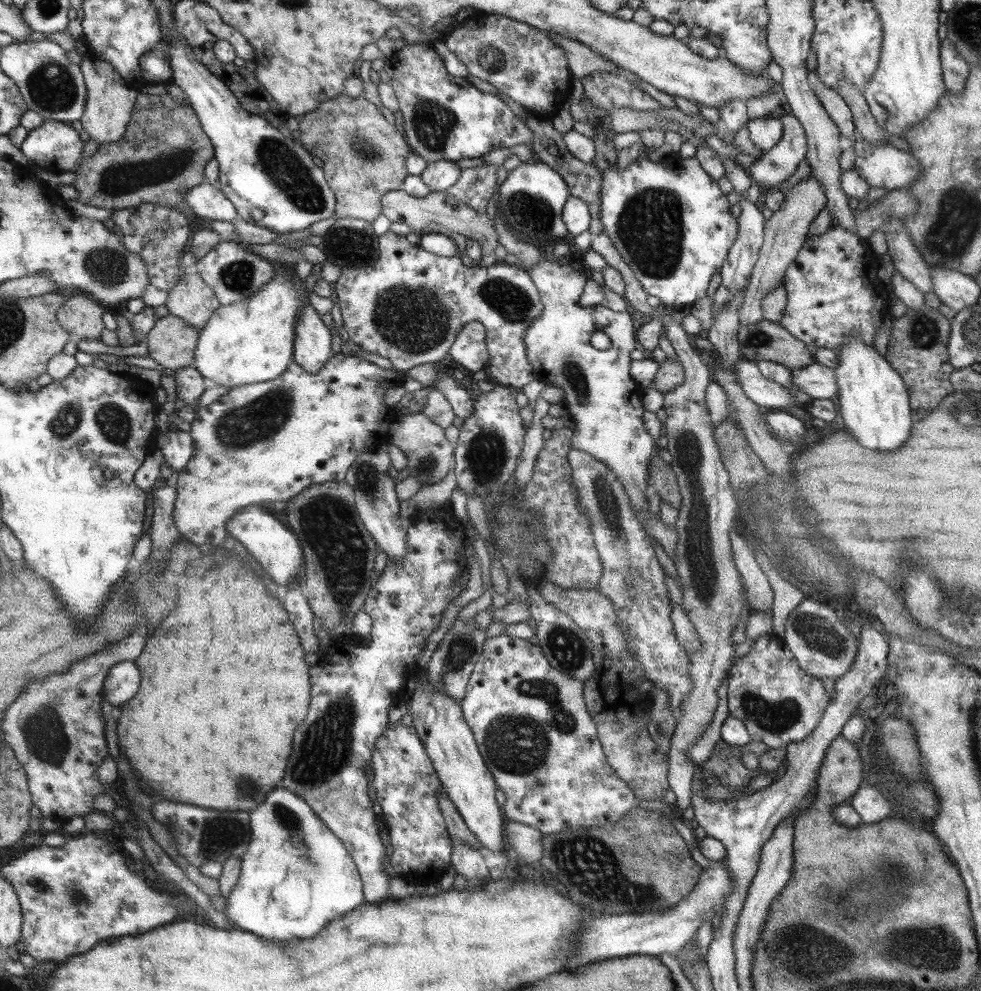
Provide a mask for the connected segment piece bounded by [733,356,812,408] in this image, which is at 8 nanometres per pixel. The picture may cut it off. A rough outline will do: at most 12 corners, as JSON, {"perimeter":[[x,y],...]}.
{"perimeter":[[739,358],[733,368],[748,398],[764,408],[807,407],[812,397],[789,391]]}

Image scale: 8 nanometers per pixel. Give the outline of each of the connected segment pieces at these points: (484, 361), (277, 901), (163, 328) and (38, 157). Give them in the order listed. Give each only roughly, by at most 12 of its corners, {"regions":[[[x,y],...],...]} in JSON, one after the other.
{"regions":[[[467,323],[448,363],[473,374],[489,362],[487,333]],[[279,786],[224,912],[267,942],[365,901],[345,843]],[[168,314],[146,335],[150,358],[193,364],[201,332]],[[47,122],[21,149],[52,172],[81,166],[84,140],[68,123]]]}

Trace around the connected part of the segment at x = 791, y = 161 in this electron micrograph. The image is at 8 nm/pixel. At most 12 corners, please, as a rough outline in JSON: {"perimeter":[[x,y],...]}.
{"perimeter":[[788,111],[781,139],[747,168],[752,181],[775,189],[796,172],[807,136]]}

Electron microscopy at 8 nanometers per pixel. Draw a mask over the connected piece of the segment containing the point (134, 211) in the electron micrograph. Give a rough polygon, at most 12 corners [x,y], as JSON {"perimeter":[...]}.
{"perimeter":[[139,203],[110,224],[145,261],[149,284],[169,290],[190,238],[185,214]]}

